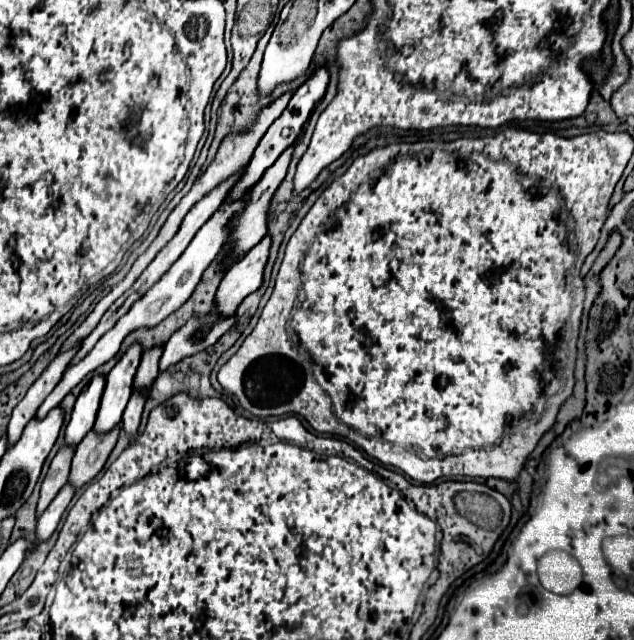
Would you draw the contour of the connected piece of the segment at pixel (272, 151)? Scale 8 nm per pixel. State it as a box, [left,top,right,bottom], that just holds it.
[226,68,330,202]

